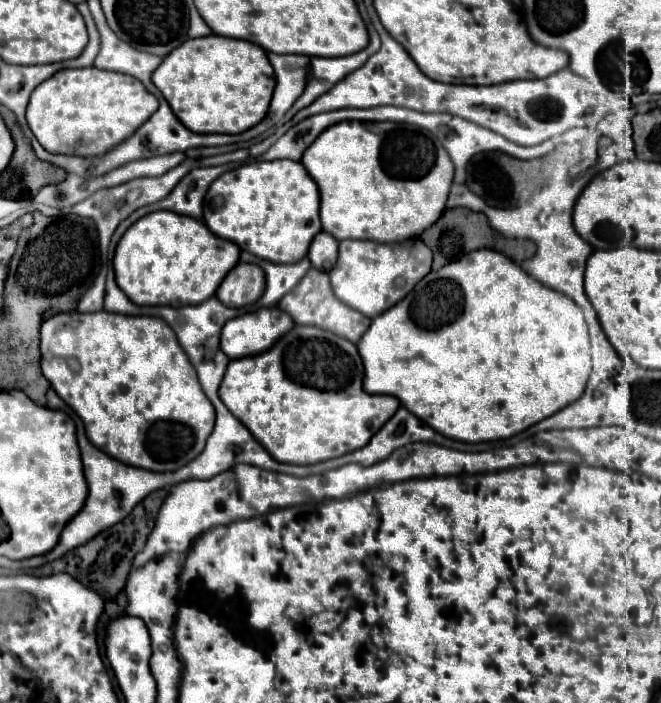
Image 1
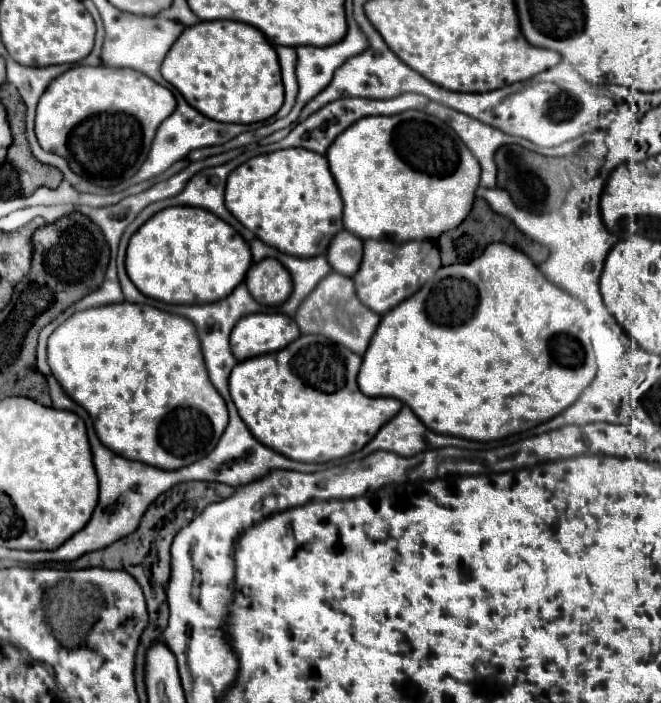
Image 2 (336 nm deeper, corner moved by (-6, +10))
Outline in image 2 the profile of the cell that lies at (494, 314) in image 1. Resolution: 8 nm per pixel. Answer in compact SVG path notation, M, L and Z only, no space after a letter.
M490 244L486 246L486 252L478 256L478 260L472 260L468 264L442 266L414 296L410 296L408 300L404 300L402 304L398 304L396 308L392 308L382 316L380 326L374 332L370 346L364 354L364 362L358 374L358 386L366 396L390 396L408 404L410 410L432 432L450 434L466 440L478 440L478 442L501 440L554 418L556 414L572 406L582 394L582 390L592 382L592 378L596 376L596 360L594 360L594 351L592 352L594 349L592 316L594 312L590 312L590 308L586 308L578 298L570 296L566 290L548 282L524 252L506 244Z

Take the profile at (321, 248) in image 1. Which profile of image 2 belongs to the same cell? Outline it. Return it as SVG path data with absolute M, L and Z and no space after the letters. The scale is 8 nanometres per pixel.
M342 230L330 240L326 258L336 272L344 276L352 276L362 260L362 240L352 232Z

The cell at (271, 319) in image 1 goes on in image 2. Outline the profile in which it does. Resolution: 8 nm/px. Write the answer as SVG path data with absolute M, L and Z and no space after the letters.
M250 314L238 320L230 334L230 348L238 360L278 352L300 336L296 322L282 314Z

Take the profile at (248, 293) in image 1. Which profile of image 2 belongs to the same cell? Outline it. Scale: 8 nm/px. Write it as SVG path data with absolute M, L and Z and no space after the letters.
M264 258L252 264L244 282L250 296L264 306L282 304L292 292L290 274L276 258Z

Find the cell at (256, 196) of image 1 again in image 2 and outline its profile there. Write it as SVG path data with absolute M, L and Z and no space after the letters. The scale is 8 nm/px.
M306 148L276 150L270 154L250 158L242 166L238 166L228 176L226 208L256 238L260 238L264 244L268 244L280 252L286 252L290 256L308 258L308 256L324 254L330 244L330 238L336 232L344 230L344 226L342 226L342 198L340 198L338 186L330 174L330 170L328 170L328 162L324 156L318 156L316 152L310 152Z

